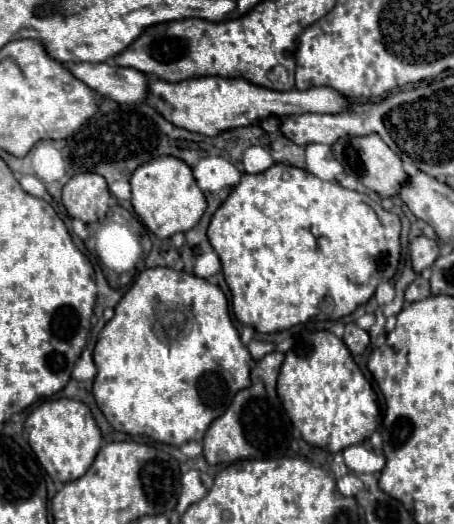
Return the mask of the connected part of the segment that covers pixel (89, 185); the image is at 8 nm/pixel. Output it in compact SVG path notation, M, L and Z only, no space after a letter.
M95 172L77 174L63 186L63 204L69 216L83 222L97 222L105 218L109 198L111 194L105 178Z

